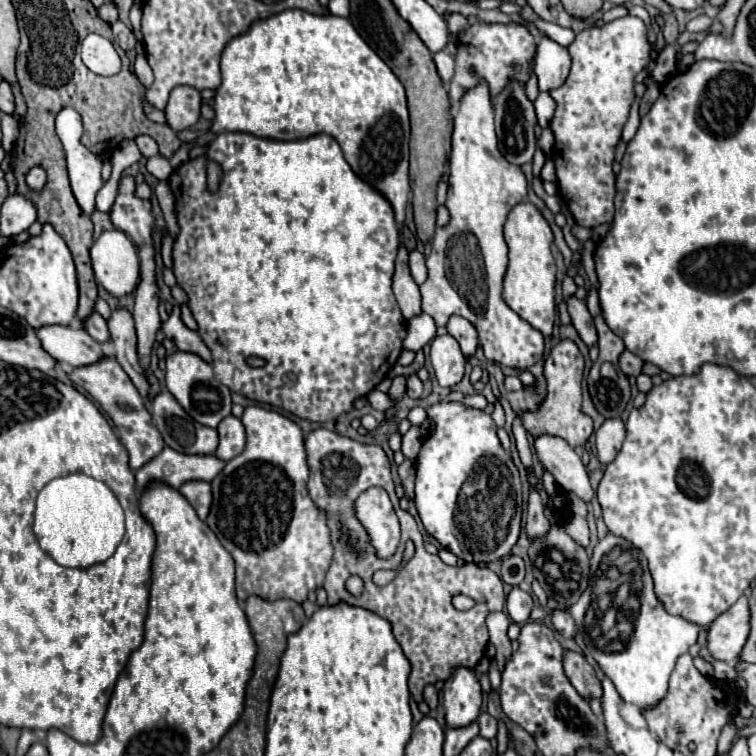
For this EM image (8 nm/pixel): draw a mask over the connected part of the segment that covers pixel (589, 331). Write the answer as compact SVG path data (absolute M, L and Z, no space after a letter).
M571 296L571 298L567 300L567 310L569 310L571 322L573 322L573 326L577 328L581 340L583 340L587 346L597 344L597 330L595 330L595 326L593 326L593 318L591 318L591 314L589 314L585 302L579 300L579 298L575 298L575 296Z

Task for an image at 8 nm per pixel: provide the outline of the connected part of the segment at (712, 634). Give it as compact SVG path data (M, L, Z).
M741 596L727 612L723 612L707 632L707 648L709 652L723 662L733 662L749 636L749 604L747 598Z

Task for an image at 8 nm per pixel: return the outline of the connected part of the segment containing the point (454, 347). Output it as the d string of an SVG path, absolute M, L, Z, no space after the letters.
M443 334L431 342L431 364L441 386L455 386L465 374L467 358L463 356L459 342L453 336Z

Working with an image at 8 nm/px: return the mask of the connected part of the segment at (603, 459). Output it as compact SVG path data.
M607 418L601 428L595 432L597 438L597 458L601 464L609 464L617 452L621 450L621 444L625 440L625 424L619 418Z

